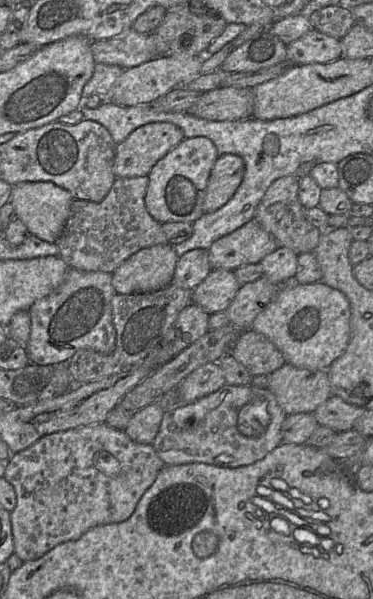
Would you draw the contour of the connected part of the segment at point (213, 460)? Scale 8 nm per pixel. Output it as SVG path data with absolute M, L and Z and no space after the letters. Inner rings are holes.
M225 384L193 403L165 409L152 446L165 465L246 466L261 460L283 442L281 425L286 416L268 388Z

